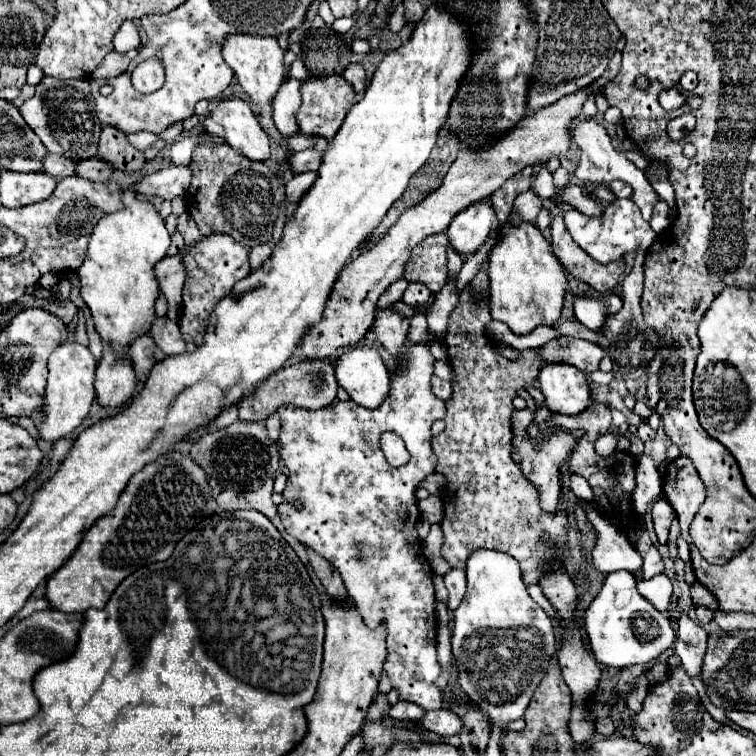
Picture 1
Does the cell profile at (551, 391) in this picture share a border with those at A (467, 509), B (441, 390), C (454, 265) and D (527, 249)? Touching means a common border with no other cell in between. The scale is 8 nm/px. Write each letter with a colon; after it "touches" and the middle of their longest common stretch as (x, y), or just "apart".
A: touches (537, 376)
B: apart
C: apart
D: apart

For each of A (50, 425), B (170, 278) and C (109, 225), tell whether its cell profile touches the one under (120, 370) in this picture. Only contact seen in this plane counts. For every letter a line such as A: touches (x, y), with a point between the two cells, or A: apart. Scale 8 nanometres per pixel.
A: touches (94, 380)
B: apart
C: touches (117, 357)

